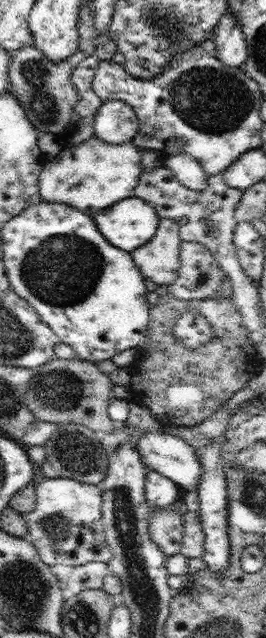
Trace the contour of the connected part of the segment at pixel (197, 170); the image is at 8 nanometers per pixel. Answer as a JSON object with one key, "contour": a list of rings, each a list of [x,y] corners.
{"contour":[[[176,153],[164,158],[161,164],[174,172],[175,177],[180,180],[188,190],[201,191],[206,188],[208,176],[198,160],[186,153]]]}

